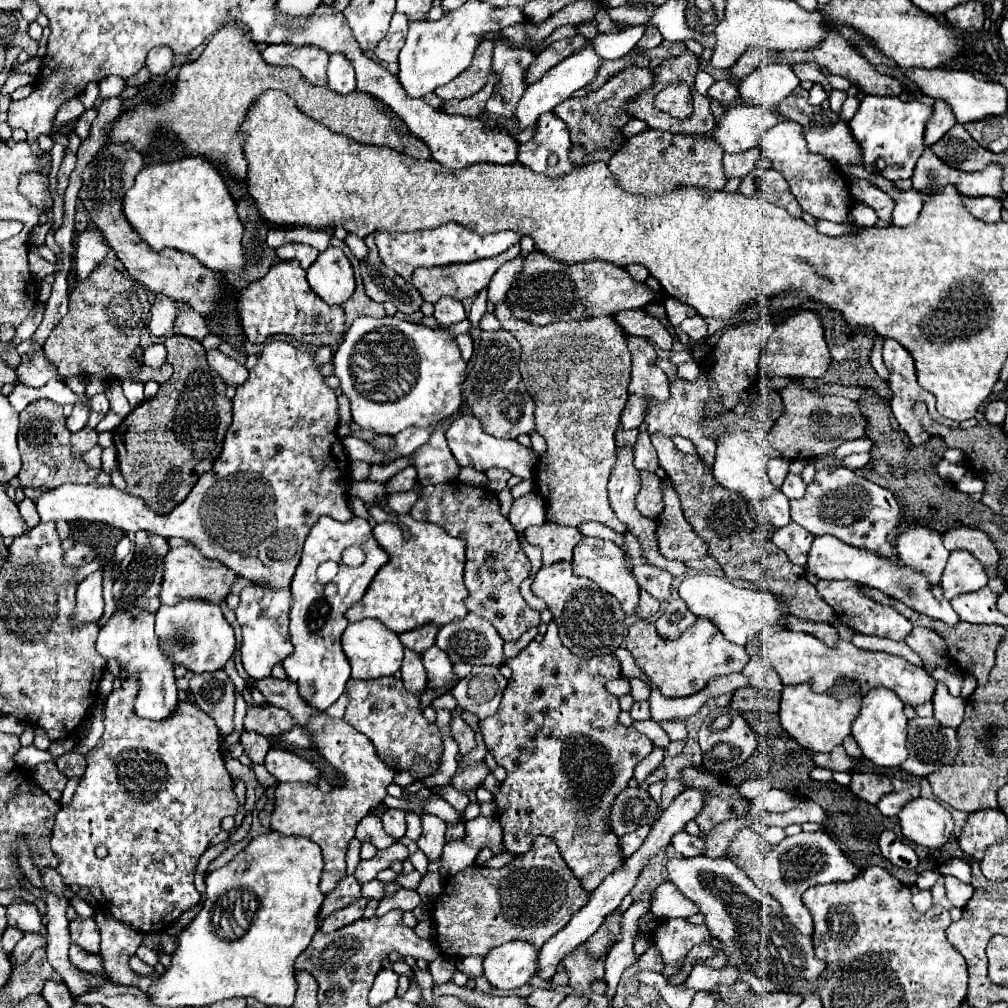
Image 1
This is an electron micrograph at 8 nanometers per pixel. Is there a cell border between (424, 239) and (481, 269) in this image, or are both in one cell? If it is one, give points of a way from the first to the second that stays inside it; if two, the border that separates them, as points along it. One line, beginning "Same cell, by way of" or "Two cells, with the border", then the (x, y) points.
Two cells, with the border (410, 283), (412, 274), (416, 271), (416, 268), (456, 265), (457, 263), (468, 263), (477, 260), (488, 259), (503, 254), (512, 246), (519, 245)

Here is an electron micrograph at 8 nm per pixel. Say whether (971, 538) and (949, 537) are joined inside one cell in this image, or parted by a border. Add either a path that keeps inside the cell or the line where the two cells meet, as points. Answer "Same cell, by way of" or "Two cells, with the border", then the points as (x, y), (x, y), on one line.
Same cell, by way of (960, 535)

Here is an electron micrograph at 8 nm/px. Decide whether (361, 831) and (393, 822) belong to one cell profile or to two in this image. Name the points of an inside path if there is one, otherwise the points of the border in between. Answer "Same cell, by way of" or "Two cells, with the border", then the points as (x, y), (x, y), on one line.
Two cells, with the border (381, 817), (384, 830), (397, 841)

